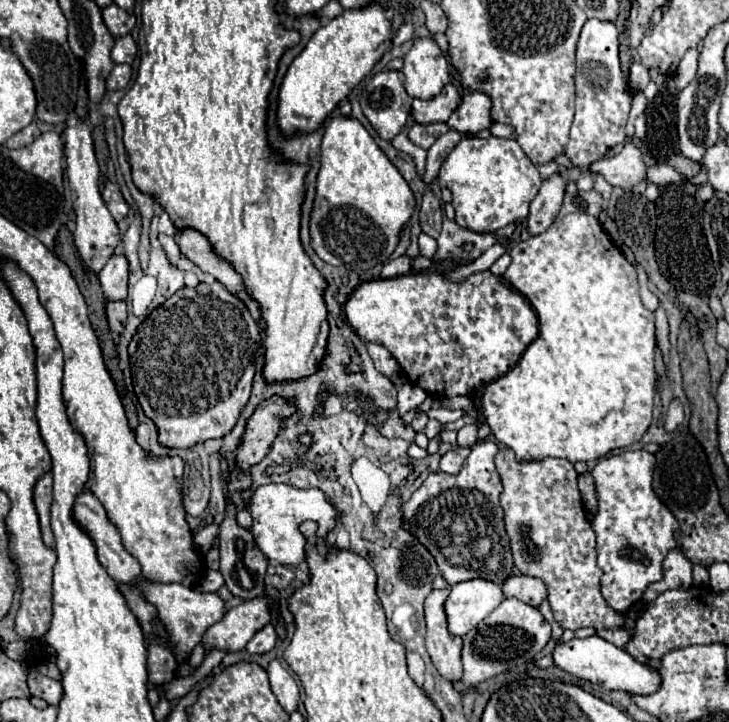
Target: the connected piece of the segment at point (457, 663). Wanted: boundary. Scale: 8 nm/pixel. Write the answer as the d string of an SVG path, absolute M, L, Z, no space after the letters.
M451 588L433 590L425 600L425 622L427 622L427 652L439 674L447 680L459 680L461 668L461 638L451 634L447 628L445 600Z

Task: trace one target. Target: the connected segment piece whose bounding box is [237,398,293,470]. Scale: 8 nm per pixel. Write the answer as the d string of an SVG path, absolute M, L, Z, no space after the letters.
M271 398L255 410L255 414L249 418L249 426L245 430L245 438L237 454L239 470L245 470L245 466L261 462L261 458L269 452L273 438L277 436L277 430L281 426L279 418L291 412L293 408L281 398Z

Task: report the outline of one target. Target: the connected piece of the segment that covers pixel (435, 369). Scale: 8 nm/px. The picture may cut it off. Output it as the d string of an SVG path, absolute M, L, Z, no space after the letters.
M489 270L475 272L463 282L453 282L439 272L409 272L389 280L363 282L355 288L345 308L347 322L359 338L383 344L399 362L409 382L425 392L435 392L437 398L479 394L489 382L507 374L539 334L539 320L525 296Z

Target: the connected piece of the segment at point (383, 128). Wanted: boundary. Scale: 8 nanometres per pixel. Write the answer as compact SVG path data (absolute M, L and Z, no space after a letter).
M383 70L367 82L361 94L363 114L375 132L387 142L401 132L411 112L411 98L405 92L403 82L403 72Z

